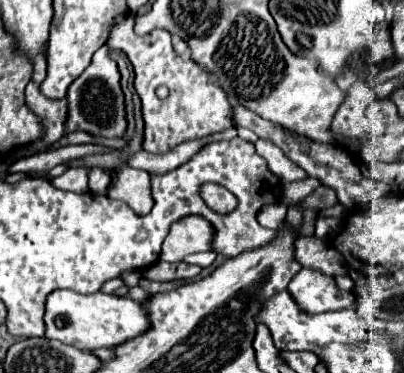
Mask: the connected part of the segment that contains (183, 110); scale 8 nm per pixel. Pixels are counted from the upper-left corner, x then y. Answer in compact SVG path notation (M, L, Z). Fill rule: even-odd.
M132 18L116 24L110 32L108 46L126 52L134 66L134 88L142 98L142 118L144 118L144 150L162 154L170 152L174 146L204 138L216 132L224 132L236 128L232 118L232 106L228 102L226 92L208 80L208 72L204 72L196 62L182 60L170 42L170 34L166 30L152 30L146 36L136 36L132 32ZM166 86L168 98L158 98L156 88Z

